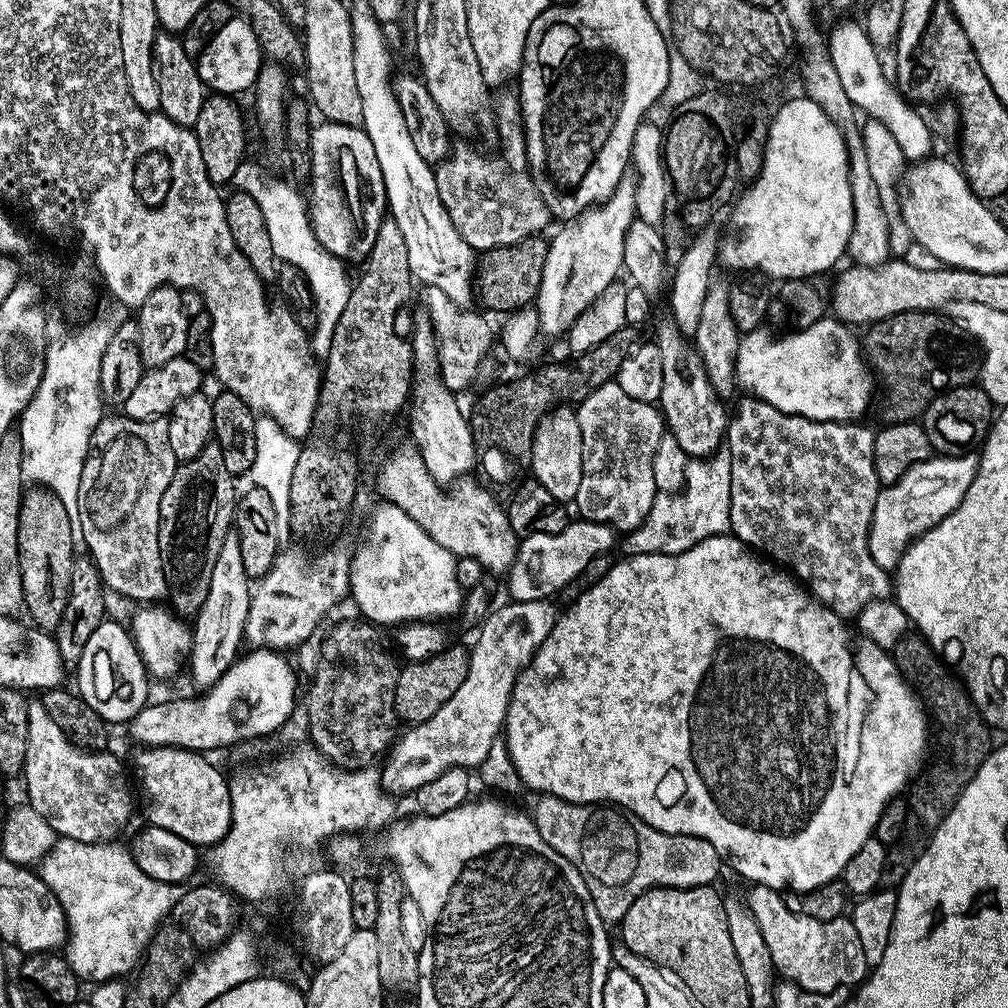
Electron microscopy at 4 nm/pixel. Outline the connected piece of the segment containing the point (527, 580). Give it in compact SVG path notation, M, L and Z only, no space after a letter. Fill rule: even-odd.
M583 518L568 523L558 534L538 534L519 541L516 561L508 572L508 592L513 601L547 600L555 597L595 556L605 555L610 529L607 524L596 524Z

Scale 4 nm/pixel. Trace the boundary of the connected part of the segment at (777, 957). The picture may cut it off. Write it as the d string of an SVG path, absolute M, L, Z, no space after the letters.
M752 884L748 892L748 908L756 919L756 928L764 939L766 954L774 962L777 973L785 981L802 986L815 992L833 992L835 988L856 986L869 975L870 965L866 962L866 954L862 954L862 942L858 942L858 934L854 930L851 919L815 920L802 914L794 914L788 908L788 900L777 889L767 888L761 884Z

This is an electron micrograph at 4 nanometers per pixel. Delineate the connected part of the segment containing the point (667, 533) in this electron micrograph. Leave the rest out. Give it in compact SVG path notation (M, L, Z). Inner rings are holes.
M698 458L688 469L688 482L679 494L664 494L654 502L650 514L643 522L623 537L625 553L628 556L641 556L642 554L666 554L673 556L685 552L711 536L719 536L729 531L728 503L732 500L732 466L724 462L718 464L714 458Z

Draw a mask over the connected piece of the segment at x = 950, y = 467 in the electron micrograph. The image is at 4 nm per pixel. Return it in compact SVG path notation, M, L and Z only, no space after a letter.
M972 450L959 456L936 454L931 460L924 460L906 470L900 480L881 491L876 499L876 513L869 536L871 554L880 568L895 569L910 544L947 521L953 510L959 507L966 490L970 490L970 482L974 482L979 465L979 455Z

